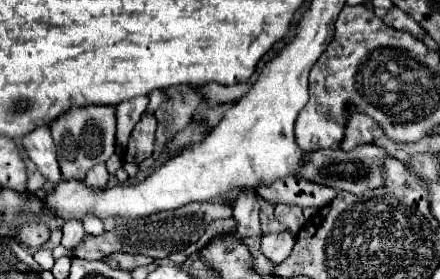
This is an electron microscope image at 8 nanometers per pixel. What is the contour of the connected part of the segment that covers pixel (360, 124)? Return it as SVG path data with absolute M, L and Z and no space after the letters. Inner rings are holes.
M352 113L348 117L346 123L346 131L344 131L344 139L342 139L342 149L344 151L352 151L354 147L362 145L362 143L372 143L376 137L382 137L384 131L374 123L372 117L368 115L360 115L360 113Z

